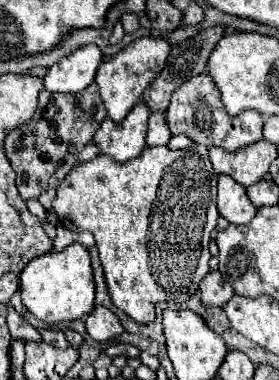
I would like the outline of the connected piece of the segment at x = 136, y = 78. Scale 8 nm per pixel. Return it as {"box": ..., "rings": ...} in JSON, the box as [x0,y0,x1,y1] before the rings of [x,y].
{"box":[96,37,170,123],"rings":[[[140,37],[140,39],[134,39],[130,45],[126,45],[118,55],[114,55],[112,59],[104,61],[98,67],[96,85],[100,89],[100,99],[112,121],[120,123],[120,119],[124,119],[124,115],[134,107],[134,103],[140,99],[148,83],[152,83],[152,79],[162,71],[168,51],[170,51],[170,43],[166,39]]]}

